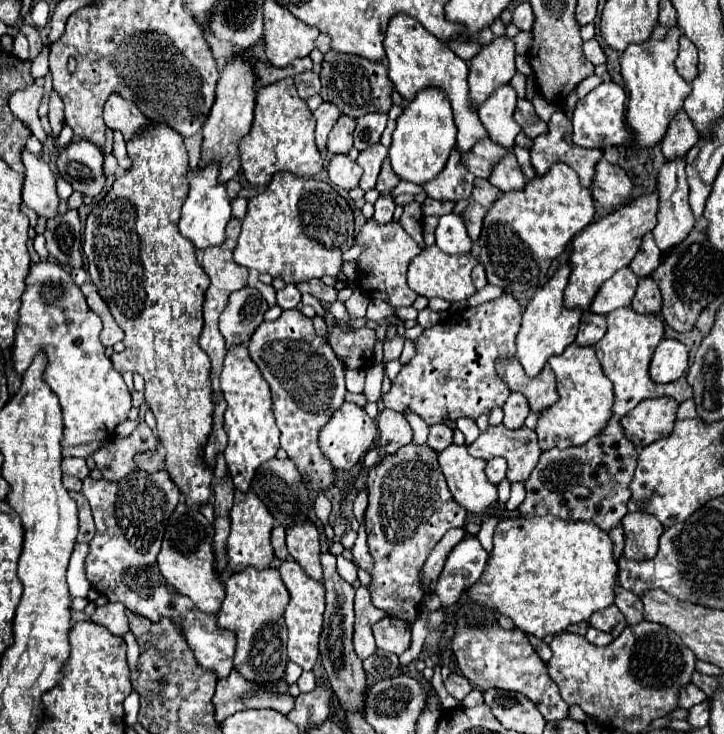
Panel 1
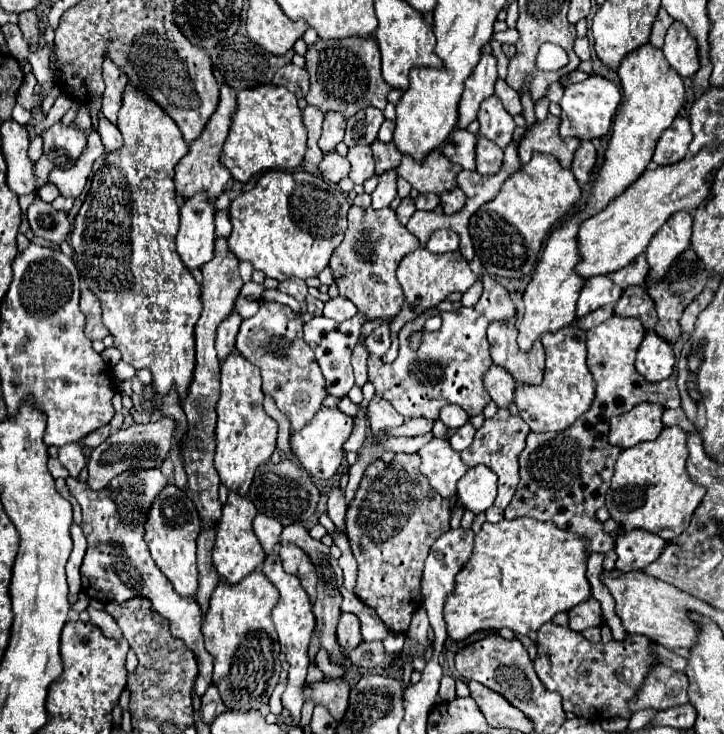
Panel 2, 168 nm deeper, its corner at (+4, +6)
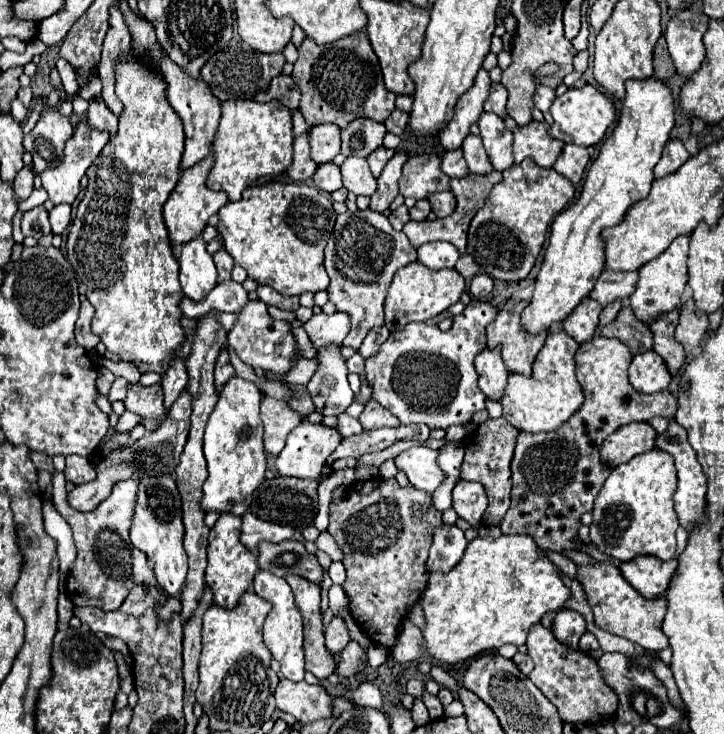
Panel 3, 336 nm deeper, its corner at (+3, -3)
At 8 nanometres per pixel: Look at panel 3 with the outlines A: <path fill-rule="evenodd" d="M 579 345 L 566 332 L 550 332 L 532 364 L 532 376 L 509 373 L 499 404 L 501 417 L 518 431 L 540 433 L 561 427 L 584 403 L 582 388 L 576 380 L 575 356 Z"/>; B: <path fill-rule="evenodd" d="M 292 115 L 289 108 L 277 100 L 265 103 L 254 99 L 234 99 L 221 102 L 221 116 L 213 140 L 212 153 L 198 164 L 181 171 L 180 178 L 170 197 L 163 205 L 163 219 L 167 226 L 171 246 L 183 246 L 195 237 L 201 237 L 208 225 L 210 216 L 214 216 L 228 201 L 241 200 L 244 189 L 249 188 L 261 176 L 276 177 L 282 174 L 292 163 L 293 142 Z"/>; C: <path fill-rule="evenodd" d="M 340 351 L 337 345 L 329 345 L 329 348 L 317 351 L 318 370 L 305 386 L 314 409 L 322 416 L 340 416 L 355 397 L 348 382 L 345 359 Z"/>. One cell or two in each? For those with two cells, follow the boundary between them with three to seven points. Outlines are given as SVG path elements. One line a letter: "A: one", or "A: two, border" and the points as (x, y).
A: one
B: two, border (212, 152), (213, 163), (205, 178), (206, 186), (213, 190), (221, 190), (229, 200)
C: one

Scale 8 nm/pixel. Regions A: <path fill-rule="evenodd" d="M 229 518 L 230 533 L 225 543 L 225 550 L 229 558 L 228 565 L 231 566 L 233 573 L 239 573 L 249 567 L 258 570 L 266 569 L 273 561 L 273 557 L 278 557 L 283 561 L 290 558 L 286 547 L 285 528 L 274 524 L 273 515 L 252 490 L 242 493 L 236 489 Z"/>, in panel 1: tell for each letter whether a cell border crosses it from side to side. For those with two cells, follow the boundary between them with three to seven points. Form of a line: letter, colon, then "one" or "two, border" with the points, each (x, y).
A: two, border (274, 524), (270, 530), (270, 545), (275, 556)

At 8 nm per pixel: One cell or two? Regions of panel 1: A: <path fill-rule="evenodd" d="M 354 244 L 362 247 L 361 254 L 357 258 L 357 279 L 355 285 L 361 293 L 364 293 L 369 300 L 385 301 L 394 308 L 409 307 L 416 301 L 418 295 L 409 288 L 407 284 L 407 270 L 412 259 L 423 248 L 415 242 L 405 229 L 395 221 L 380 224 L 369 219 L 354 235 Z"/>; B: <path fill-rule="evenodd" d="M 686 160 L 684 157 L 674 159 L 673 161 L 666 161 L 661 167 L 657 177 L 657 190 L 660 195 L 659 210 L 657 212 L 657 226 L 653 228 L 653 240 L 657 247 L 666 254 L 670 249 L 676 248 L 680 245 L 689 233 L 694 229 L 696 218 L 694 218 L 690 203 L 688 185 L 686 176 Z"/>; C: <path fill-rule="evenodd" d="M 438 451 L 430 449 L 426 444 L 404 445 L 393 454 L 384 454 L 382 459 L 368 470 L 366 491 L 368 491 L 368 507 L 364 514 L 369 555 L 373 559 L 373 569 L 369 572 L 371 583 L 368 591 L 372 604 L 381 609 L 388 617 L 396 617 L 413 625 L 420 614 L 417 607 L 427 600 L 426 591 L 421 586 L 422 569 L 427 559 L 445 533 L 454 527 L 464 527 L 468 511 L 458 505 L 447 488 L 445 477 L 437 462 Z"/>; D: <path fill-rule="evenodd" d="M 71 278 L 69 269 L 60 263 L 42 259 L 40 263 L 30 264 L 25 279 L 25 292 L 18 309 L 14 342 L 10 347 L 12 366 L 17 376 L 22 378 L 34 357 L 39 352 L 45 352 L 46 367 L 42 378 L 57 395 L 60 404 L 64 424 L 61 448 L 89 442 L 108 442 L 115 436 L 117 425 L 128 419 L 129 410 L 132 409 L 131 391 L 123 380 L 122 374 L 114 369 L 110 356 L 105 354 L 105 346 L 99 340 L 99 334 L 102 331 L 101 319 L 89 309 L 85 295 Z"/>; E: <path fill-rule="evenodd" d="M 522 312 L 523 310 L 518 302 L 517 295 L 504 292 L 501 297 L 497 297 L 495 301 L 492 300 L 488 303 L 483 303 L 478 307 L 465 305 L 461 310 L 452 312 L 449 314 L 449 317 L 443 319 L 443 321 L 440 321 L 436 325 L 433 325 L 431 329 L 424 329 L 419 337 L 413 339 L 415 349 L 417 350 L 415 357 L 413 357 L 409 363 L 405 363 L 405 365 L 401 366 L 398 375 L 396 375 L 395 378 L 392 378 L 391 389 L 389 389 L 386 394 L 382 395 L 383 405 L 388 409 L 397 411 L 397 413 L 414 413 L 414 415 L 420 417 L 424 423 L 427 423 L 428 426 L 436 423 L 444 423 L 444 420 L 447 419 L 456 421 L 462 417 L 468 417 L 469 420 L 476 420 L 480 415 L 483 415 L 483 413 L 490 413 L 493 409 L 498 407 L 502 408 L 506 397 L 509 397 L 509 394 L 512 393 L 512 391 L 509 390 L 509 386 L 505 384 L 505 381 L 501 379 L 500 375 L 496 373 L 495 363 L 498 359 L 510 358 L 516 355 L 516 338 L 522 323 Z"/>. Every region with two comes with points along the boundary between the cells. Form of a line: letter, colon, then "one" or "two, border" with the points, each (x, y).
A: one
B: one
C: one
D: one
E: one

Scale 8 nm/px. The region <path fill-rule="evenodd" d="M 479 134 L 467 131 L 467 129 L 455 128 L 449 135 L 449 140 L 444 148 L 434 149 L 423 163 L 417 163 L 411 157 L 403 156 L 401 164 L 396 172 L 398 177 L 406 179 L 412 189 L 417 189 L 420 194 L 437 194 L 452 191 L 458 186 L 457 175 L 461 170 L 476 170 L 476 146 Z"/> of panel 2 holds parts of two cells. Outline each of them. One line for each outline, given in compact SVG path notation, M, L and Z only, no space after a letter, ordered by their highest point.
M455 128L445 143L445 158L462 167L462 170L476 170L476 146L479 134L467 129Z
M434 149L423 163L417 163L411 157L403 156L396 172L398 177L406 179L412 189L420 194L437 194L452 191L458 186L457 175L461 166L445 158L444 151Z

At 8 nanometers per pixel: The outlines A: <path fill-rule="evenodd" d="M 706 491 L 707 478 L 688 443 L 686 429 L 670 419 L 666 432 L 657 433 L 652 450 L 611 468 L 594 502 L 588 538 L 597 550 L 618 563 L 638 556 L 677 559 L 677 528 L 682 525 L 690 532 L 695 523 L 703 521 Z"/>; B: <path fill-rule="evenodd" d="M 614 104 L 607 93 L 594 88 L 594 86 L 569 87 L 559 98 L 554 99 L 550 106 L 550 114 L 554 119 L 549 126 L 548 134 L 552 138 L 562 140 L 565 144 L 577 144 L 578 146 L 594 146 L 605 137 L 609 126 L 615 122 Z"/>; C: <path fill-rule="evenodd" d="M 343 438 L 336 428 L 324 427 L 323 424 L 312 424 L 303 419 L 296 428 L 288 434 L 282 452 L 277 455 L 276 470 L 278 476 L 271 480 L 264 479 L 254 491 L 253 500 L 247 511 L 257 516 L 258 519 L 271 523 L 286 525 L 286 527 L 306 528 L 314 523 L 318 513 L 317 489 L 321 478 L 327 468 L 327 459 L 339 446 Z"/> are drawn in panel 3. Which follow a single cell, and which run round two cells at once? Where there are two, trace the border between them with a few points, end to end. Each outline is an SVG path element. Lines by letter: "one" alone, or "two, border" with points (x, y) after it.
A: two, border (654, 447), (665, 451), (673, 460), (676, 469), (676, 486), (671, 500), (679, 524)
B: one
C: two, border (279, 475), (309, 479), (320, 478)

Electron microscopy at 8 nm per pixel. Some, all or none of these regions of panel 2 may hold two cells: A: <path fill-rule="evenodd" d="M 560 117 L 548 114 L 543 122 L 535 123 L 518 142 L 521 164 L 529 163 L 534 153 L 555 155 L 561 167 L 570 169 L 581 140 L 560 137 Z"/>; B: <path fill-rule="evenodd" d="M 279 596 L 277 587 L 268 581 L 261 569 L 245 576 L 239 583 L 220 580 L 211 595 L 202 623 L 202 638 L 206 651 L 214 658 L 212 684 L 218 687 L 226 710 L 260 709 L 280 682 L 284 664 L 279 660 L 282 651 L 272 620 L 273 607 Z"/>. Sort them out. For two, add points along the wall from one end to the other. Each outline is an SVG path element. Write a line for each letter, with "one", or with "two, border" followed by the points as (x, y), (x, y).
A: one
B: one

